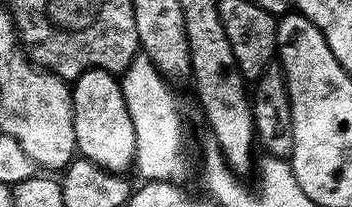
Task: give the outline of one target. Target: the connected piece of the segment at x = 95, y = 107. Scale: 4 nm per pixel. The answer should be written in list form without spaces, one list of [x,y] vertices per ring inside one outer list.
[[[91,68],[72,81],[73,126],[76,151],[91,163],[105,168],[109,172],[126,173],[135,164],[135,126],[131,126],[131,114],[127,110],[127,102],[123,98],[121,81],[112,72],[104,72],[102,68]]]

